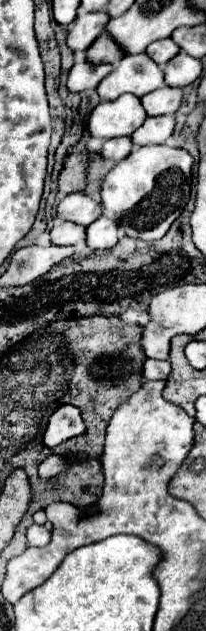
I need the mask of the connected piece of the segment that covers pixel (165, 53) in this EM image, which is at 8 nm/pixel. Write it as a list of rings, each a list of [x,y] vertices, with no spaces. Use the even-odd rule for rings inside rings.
[[[160,39],[160,41],[154,41],[154,43],[148,45],[146,55],[148,55],[154,63],[158,63],[158,65],[164,67],[178,51],[180,51],[180,49],[178,49],[178,45],[176,45],[172,39]]]

